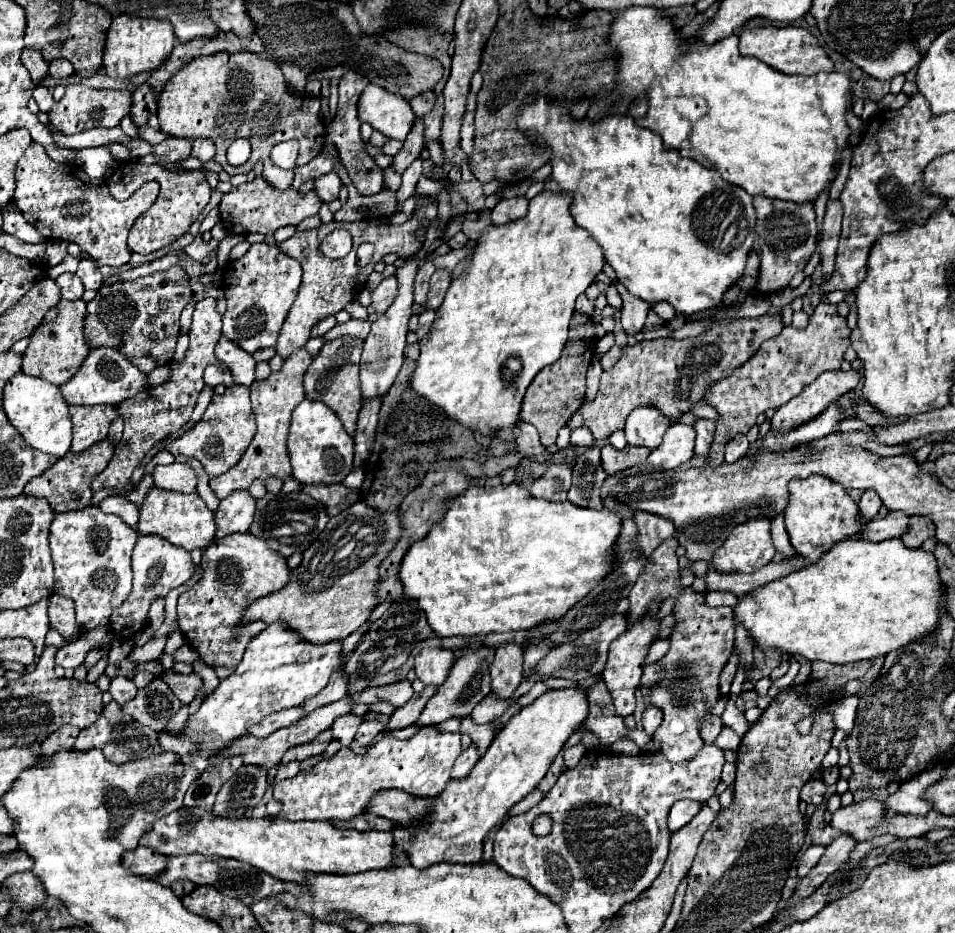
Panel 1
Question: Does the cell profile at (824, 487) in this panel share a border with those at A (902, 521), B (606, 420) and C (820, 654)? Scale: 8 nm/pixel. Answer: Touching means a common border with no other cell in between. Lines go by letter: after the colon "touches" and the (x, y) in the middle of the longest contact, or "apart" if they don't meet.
A: touches (863, 528)
B: apart
C: touches (831, 548)

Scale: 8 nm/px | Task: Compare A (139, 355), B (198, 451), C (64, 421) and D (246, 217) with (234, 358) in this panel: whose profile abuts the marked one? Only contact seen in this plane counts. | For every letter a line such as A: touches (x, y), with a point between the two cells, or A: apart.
A: apart
B: touches (241, 384)
C: apart
D: apart

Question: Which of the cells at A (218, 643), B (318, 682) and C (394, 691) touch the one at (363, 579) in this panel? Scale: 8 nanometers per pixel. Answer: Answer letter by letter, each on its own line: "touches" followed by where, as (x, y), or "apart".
A: touches (259, 599)
B: touches (301, 635)
C: apart

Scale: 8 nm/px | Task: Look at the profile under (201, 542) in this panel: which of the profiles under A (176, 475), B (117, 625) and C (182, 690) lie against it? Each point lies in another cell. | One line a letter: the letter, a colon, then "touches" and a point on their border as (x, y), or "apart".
A: touches (174, 491)
B: touches (166, 540)
C: apart

